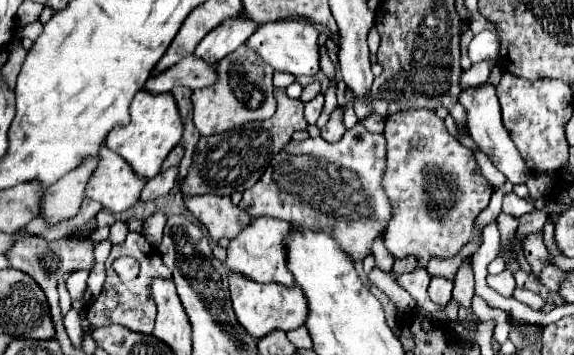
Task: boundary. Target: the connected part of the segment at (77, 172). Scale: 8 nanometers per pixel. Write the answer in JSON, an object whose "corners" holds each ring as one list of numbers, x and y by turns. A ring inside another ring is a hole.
{"corners":[[99,155,91,159,87,157,83,159,83,163,79,163,79,167,75,167,73,171,63,175,57,183,53,183,43,197,41,215,47,217,51,223,73,217,81,207,87,181,95,173,97,165,99,165]]}

